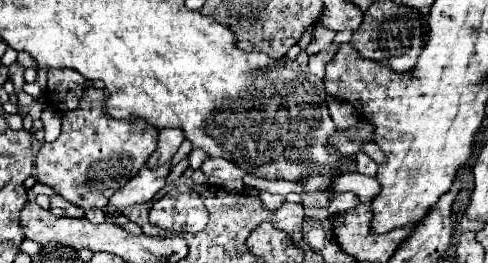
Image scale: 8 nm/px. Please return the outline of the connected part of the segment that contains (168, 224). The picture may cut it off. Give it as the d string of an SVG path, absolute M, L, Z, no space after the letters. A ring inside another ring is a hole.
M177 185L157 200L149 210L149 222L177 234L201 232L209 222L209 212L197 192L189 186Z

